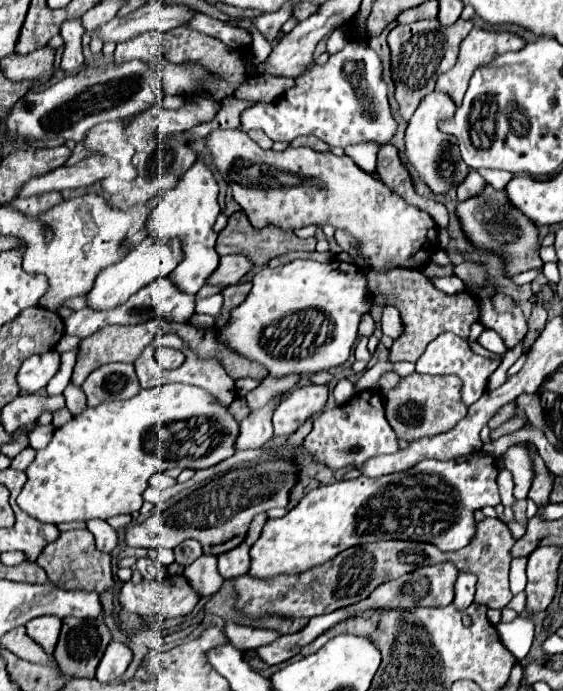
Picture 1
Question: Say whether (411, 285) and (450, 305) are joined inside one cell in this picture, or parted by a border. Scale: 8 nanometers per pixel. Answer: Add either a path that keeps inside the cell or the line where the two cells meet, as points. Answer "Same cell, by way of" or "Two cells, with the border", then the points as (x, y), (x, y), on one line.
Same cell, by way of (439, 299)

